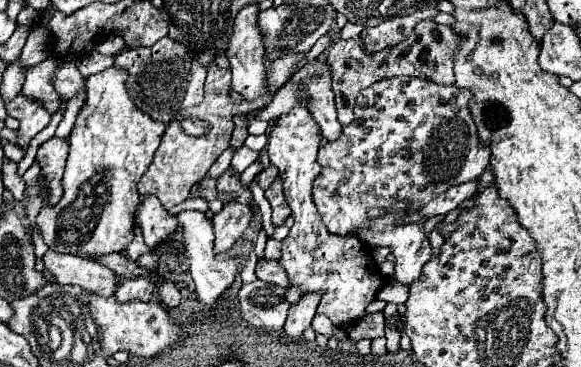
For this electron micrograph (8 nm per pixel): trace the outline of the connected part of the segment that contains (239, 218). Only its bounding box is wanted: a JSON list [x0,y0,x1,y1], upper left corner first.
[212,202,254,254]

